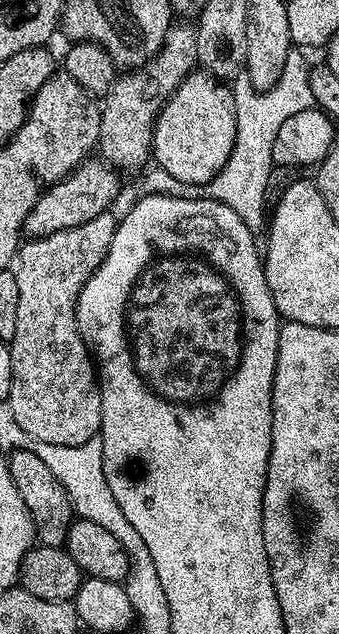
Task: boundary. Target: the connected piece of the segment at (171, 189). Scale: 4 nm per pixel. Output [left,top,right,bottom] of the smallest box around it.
[141,51,315,235]

